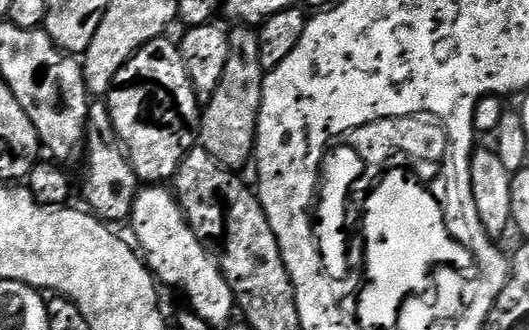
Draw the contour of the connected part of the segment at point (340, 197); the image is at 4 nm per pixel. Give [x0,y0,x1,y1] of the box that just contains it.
[316,145,368,283]

